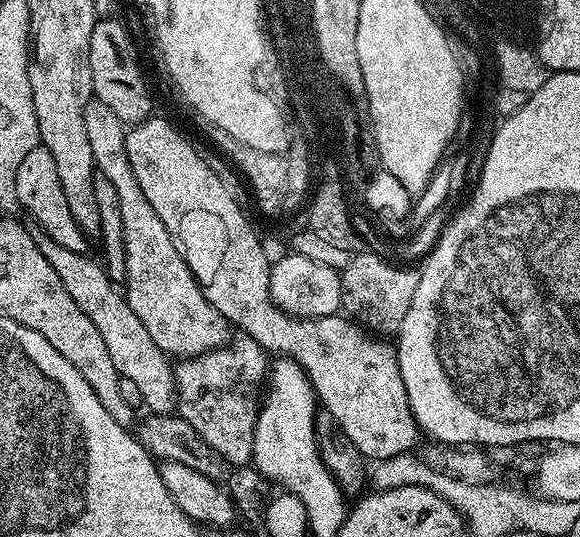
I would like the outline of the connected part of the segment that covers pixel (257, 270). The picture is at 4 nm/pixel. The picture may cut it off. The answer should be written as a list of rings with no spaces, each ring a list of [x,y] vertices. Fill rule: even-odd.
[[[158,114],[150,115],[148,120],[143,120],[139,124],[134,124],[125,133],[125,145],[127,146],[127,162],[131,162],[131,166],[135,170],[135,182],[139,182],[139,186],[143,189],[143,194],[147,194],[147,202],[151,202],[151,206],[155,206],[155,214],[159,214],[159,219],[163,221],[163,226],[167,226],[167,234],[171,234],[171,242],[175,242],[175,250],[179,250],[179,254],[183,258],[183,262],[187,262],[187,266],[191,270],[191,274],[195,278],[195,282],[203,290],[203,294],[207,298],[207,302],[211,302],[211,306],[215,306],[215,310],[219,310],[219,314],[223,314],[223,318],[228,320],[234,329],[240,330],[244,335],[255,338],[255,342],[259,342],[259,346],[265,349],[266,353],[273,352],[283,353],[288,359],[294,360],[299,367],[303,368],[306,375],[309,377],[310,386],[313,388],[316,399],[319,401],[320,407],[324,411],[331,414],[331,418],[335,418],[335,422],[343,430],[343,434],[347,434],[347,438],[351,438],[351,442],[355,442],[355,446],[359,446],[359,450],[370,461],[376,462],[384,460],[386,456],[397,456],[401,452],[409,452],[417,444],[417,439],[422,439],[423,433],[417,427],[415,418],[411,414],[411,406],[407,402],[407,394],[403,390],[403,378],[401,377],[401,361],[399,352],[396,347],[393,348],[389,344],[384,344],[384,339],[374,338],[360,324],[346,318],[341,314],[332,316],[290,316],[289,313],[277,307],[277,304],[271,298],[271,278],[269,270],[271,262],[263,254],[263,246],[261,245],[261,236],[259,232],[249,225],[249,220],[245,217],[243,209],[237,205],[235,197],[229,193],[229,188],[223,181],[217,177],[217,172],[189,145],[189,140],[172,124],[169,120],[164,120]]]

